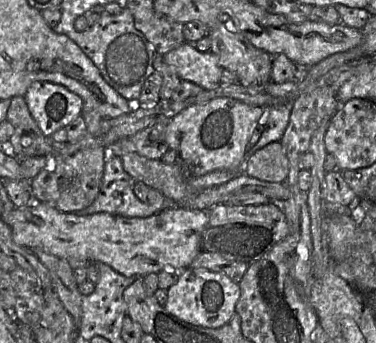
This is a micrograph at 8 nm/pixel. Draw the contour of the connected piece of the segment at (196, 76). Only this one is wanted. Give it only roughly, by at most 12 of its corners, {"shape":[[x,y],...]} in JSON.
{"shape":[[185,41],[163,55],[182,81],[203,90],[220,85],[224,69],[210,51]]}

